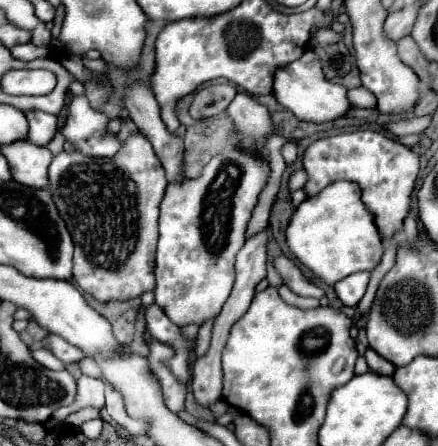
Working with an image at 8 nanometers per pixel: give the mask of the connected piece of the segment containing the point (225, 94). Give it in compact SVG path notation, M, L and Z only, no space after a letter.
M230 83L208 85L204 89L194 91L194 97L190 103L190 117L192 119L208 119L208 117L222 115L228 109L228 105L236 93L238 93L236 87Z

